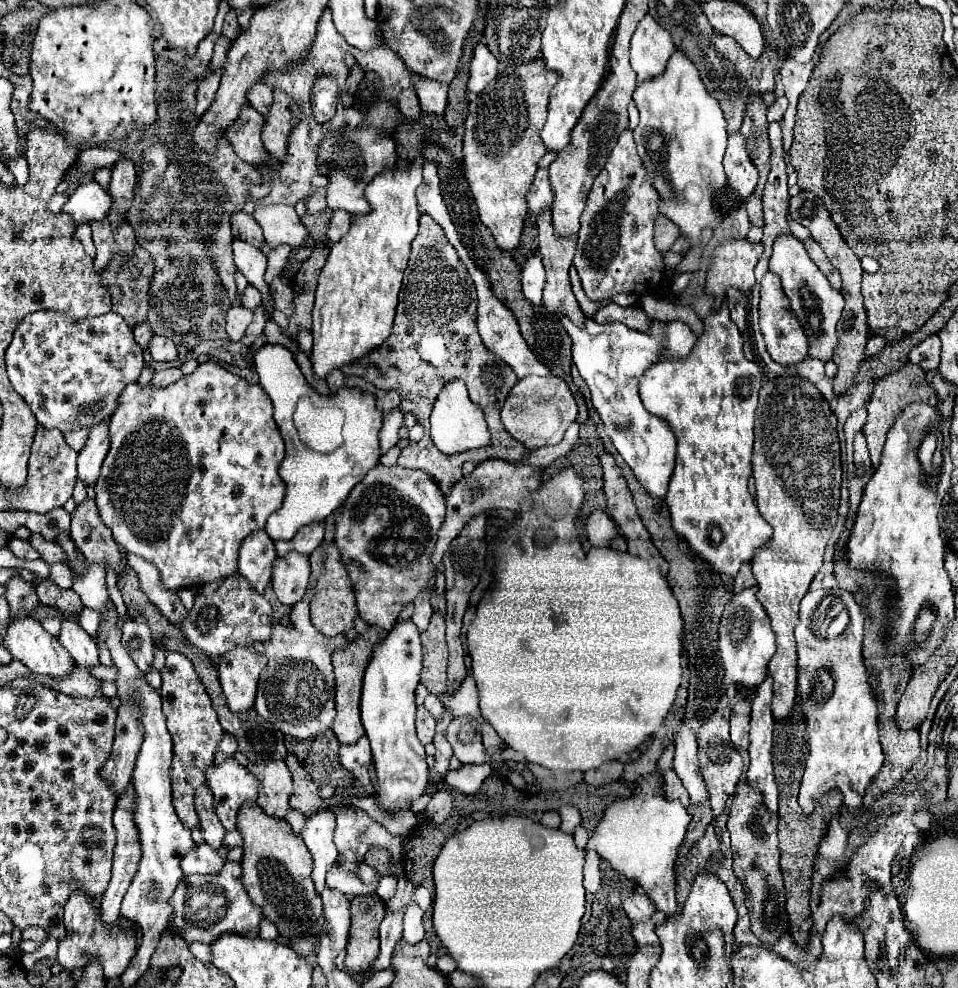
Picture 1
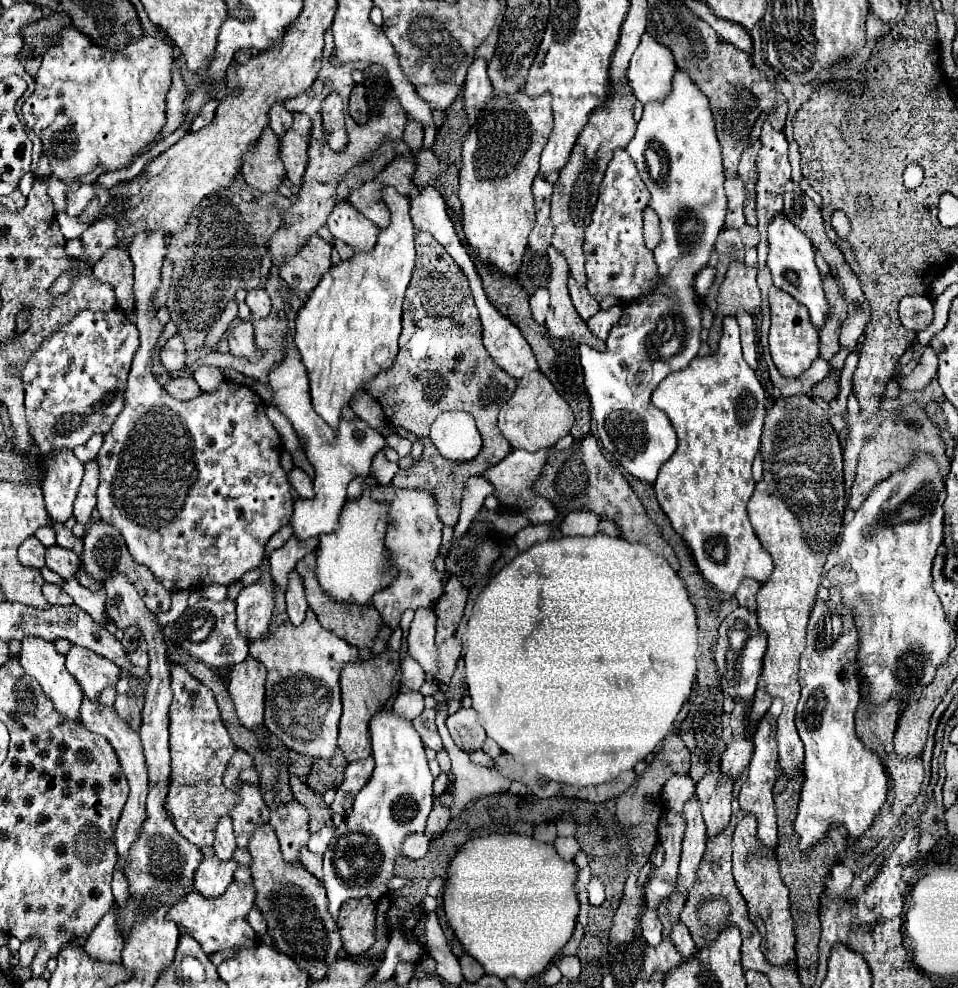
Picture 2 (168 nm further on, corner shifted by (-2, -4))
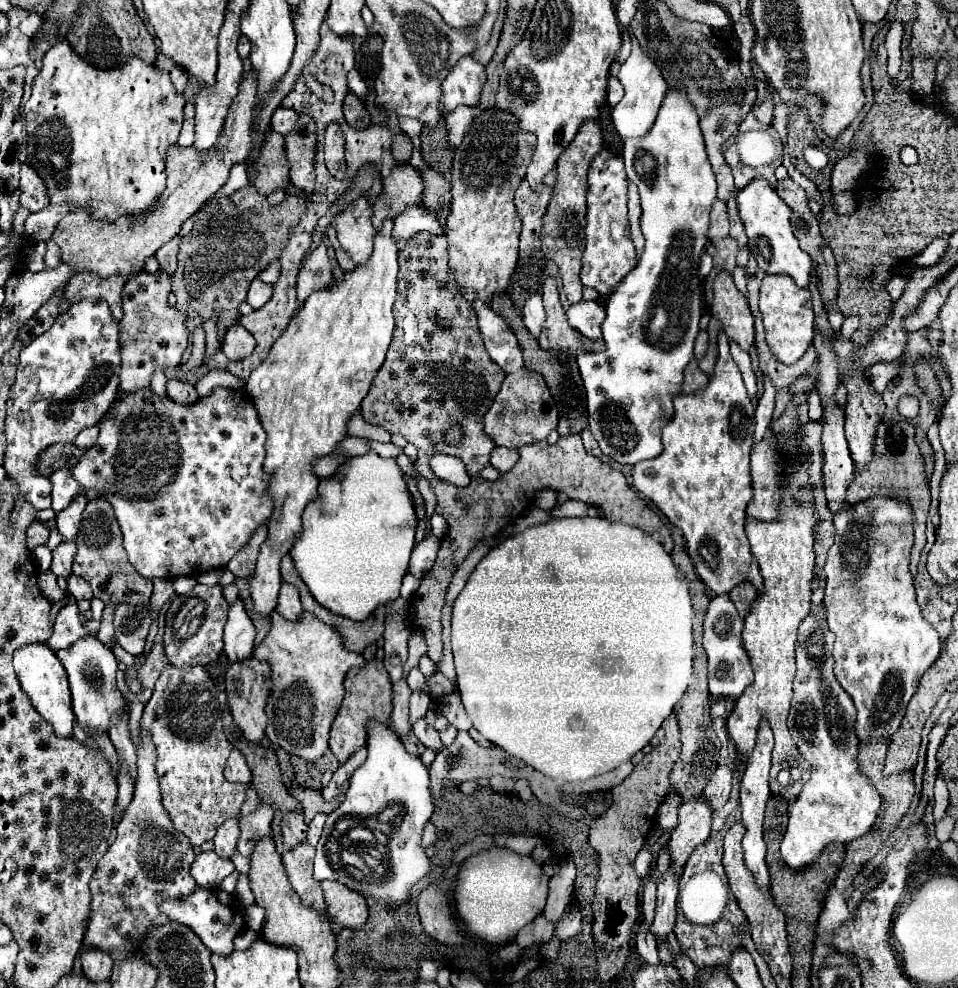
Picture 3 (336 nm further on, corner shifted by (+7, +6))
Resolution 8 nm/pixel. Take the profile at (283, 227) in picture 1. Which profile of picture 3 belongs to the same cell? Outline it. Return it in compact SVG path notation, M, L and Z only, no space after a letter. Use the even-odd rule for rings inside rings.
M320 244L316 250L312 250L300 266L298 278L296 278L296 290L298 290L298 304L302 304L314 290L320 290L332 282L332 270L326 254L326 246Z

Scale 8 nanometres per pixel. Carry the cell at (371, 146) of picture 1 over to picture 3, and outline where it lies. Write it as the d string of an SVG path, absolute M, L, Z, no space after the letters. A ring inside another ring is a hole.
M396 164L390 176L382 178L380 196L372 202L372 224L380 230L386 218L396 218L404 206L422 204L422 178L410 164Z

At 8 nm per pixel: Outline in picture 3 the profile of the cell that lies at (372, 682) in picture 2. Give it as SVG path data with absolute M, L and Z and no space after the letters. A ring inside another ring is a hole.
M374 658L370 664L364 664L362 668L350 668L344 680L344 700L336 714L336 720L330 730L330 750L338 758L338 762L346 762L350 754L354 754L358 748L366 746L366 722L370 718L380 720L382 724L390 724L390 712L392 712L392 682L388 678L388 670L382 660Z

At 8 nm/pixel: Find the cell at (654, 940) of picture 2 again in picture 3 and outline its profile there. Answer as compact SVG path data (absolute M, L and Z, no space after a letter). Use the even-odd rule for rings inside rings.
M644 924L640 926L640 930L638 930L638 934L636 934L636 950L638 950L638 954L640 954L646 962L650 962L650 964L660 962L660 960L658 960L658 950L656 950L656 936L654 936L652 930L646 928Z

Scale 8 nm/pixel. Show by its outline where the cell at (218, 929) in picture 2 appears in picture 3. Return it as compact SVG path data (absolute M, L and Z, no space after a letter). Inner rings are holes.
M198 886L192 894L188 894L188 898L164 900L160 904L160 912L166 914L174 922L190 926L192 932L198 934L198 938L208 946L208 950L212 950L220 956L228 956L232 952L232 940L236 938L236 934L240 934L246 928L244 912L238 908L236 898L220 888L206 890L206 888Z

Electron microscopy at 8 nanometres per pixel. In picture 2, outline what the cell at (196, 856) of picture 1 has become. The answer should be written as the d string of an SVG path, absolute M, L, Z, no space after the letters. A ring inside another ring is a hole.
M217 856L203 858L201 866L195 872L197 892L207 898L221 896L229 888L229 884L233 882L233 874L235 874L237 866L239 864L235 860L221 862L221 860L217 860Z

